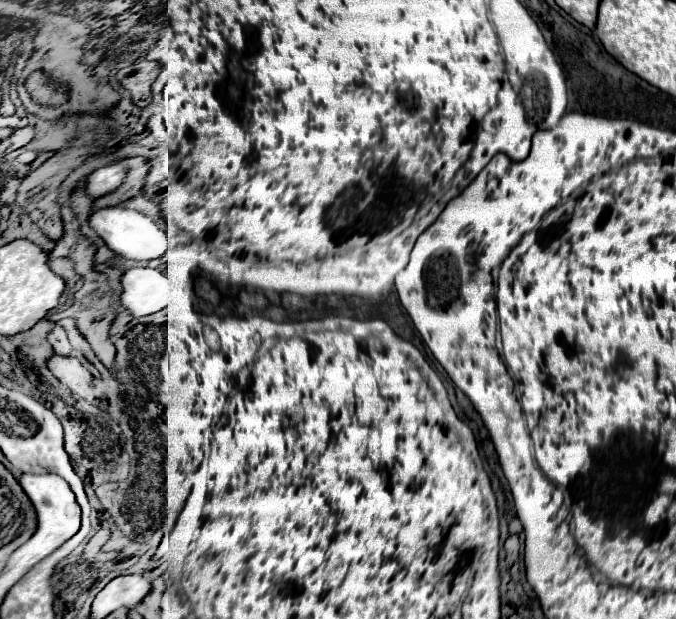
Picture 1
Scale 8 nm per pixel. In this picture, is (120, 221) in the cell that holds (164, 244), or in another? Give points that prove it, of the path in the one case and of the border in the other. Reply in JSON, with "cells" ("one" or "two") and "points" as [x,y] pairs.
{"cells":"one","points":[[142,231]]}

